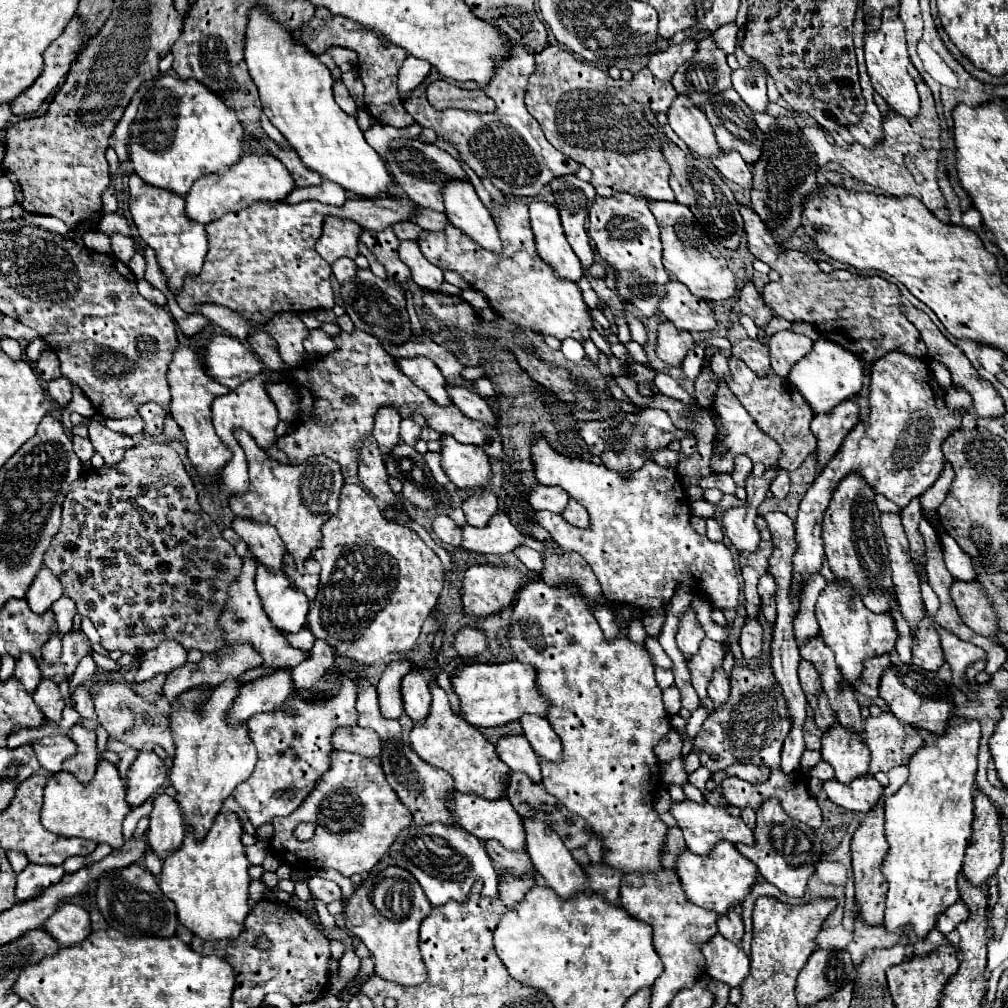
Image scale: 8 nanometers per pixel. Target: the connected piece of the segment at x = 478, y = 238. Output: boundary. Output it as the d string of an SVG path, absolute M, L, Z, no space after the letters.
M452 180L442 188L442 194L446 204L446 216L450 218L450 222L466 236L470 236L478 246L500 254L502 246L496 222L476 196L474 186L462 180Z

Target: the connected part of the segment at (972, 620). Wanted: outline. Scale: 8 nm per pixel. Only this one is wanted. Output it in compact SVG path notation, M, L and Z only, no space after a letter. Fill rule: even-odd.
M978 580L954 582L950 586L950 596L968 628L972 628L980 636L988 636L990 640L996 638L996 632L1000 632L998 614L990 602L988 592Z

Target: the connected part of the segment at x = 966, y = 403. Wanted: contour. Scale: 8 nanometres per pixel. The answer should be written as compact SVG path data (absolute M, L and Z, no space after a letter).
M950 388L950 390L946 392L946 406L948 406L950 410L966 410L966 412L970 412L970 408L972 408L972 398L970 398L970 394L964 392L964 390Z

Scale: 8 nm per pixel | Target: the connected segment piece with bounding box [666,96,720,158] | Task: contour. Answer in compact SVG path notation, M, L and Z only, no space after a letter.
M678 96L668 110L668 124L682 138L688 150L698 158L714 158L720 152L718 142L714 138L714 130L706 118L706 114L692 106L688 98Z

